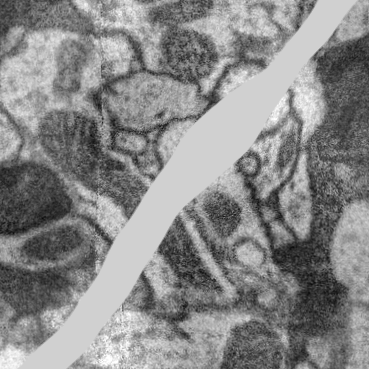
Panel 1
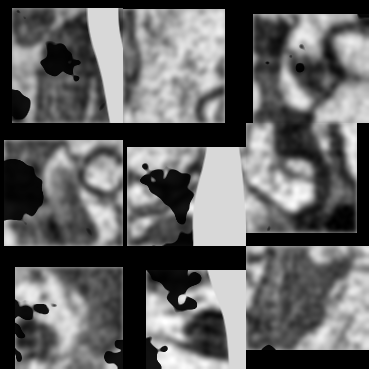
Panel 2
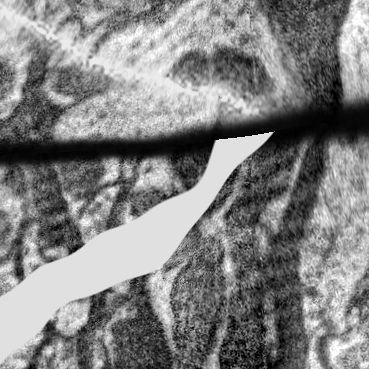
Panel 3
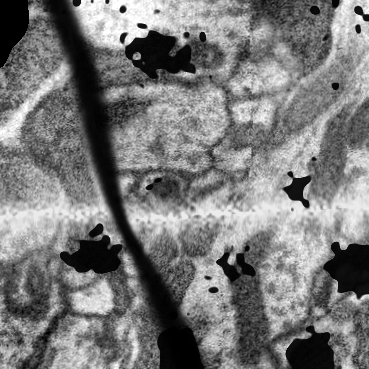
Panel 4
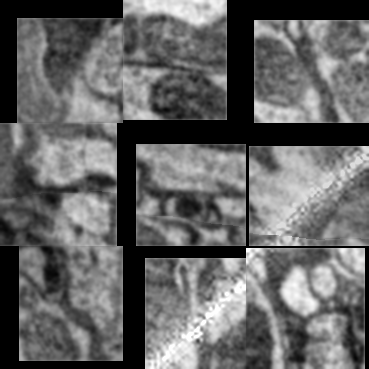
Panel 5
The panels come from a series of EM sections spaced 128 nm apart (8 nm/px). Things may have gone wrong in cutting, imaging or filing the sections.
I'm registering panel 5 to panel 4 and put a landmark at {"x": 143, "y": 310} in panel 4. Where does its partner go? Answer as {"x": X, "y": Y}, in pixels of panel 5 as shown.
{"x": 264, "y": 318}

